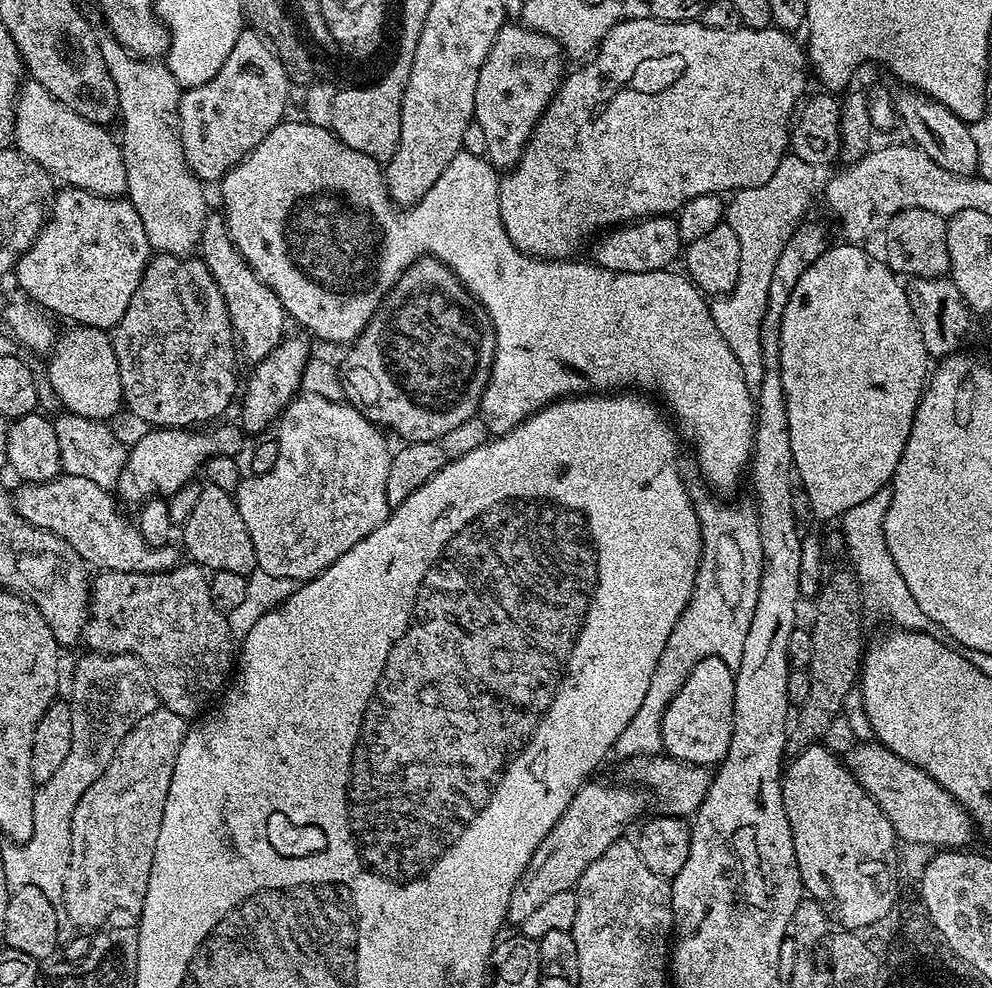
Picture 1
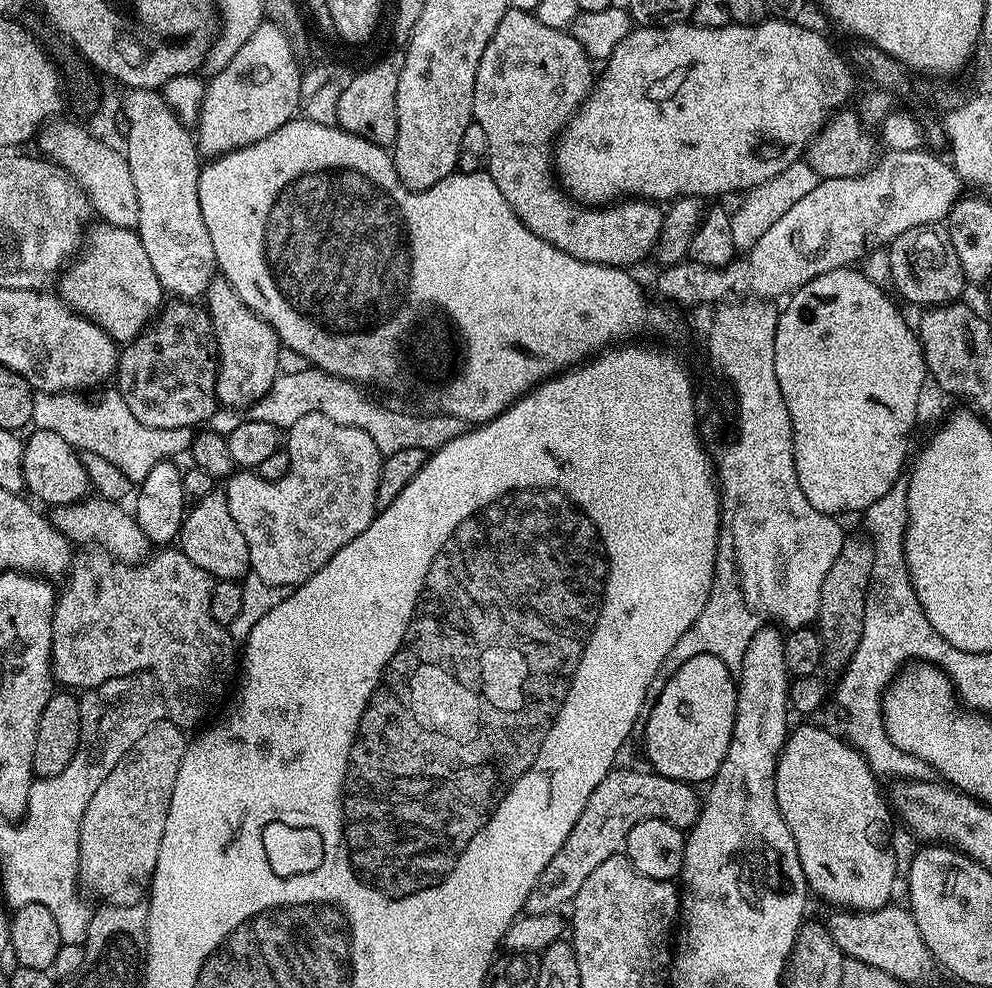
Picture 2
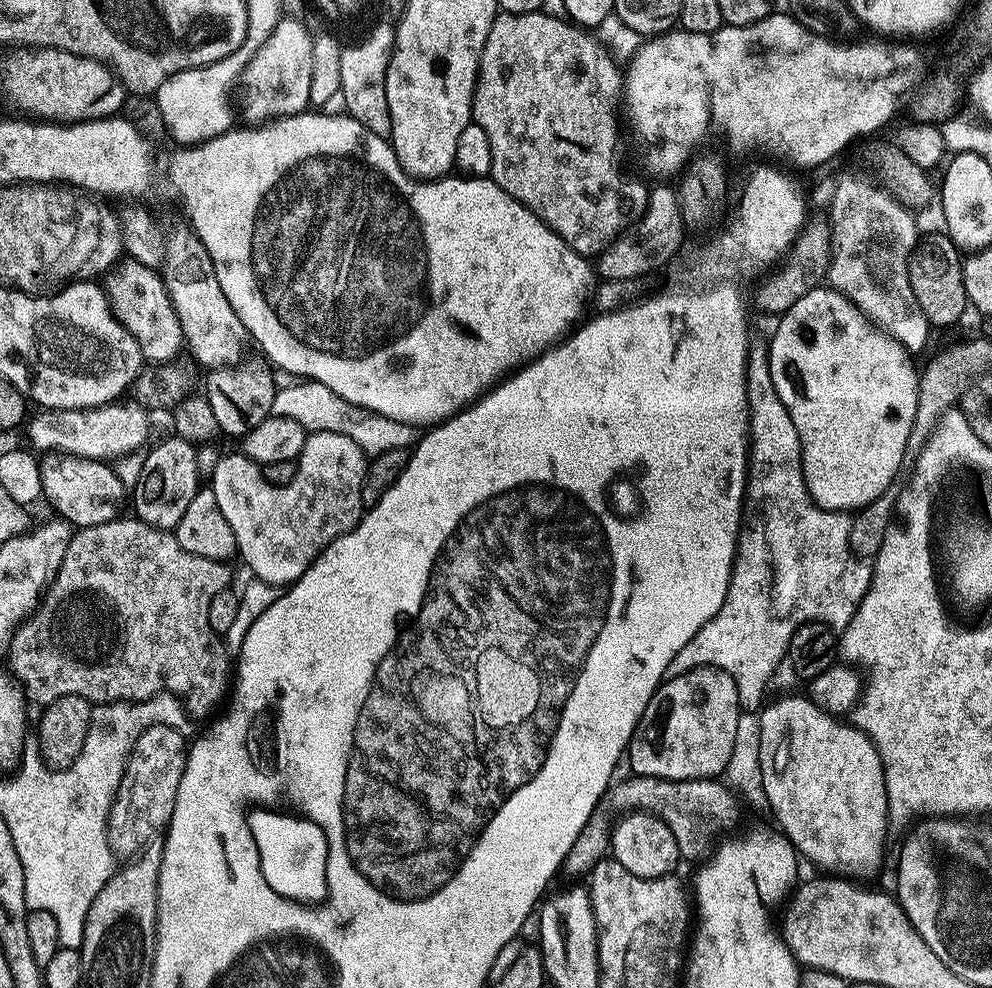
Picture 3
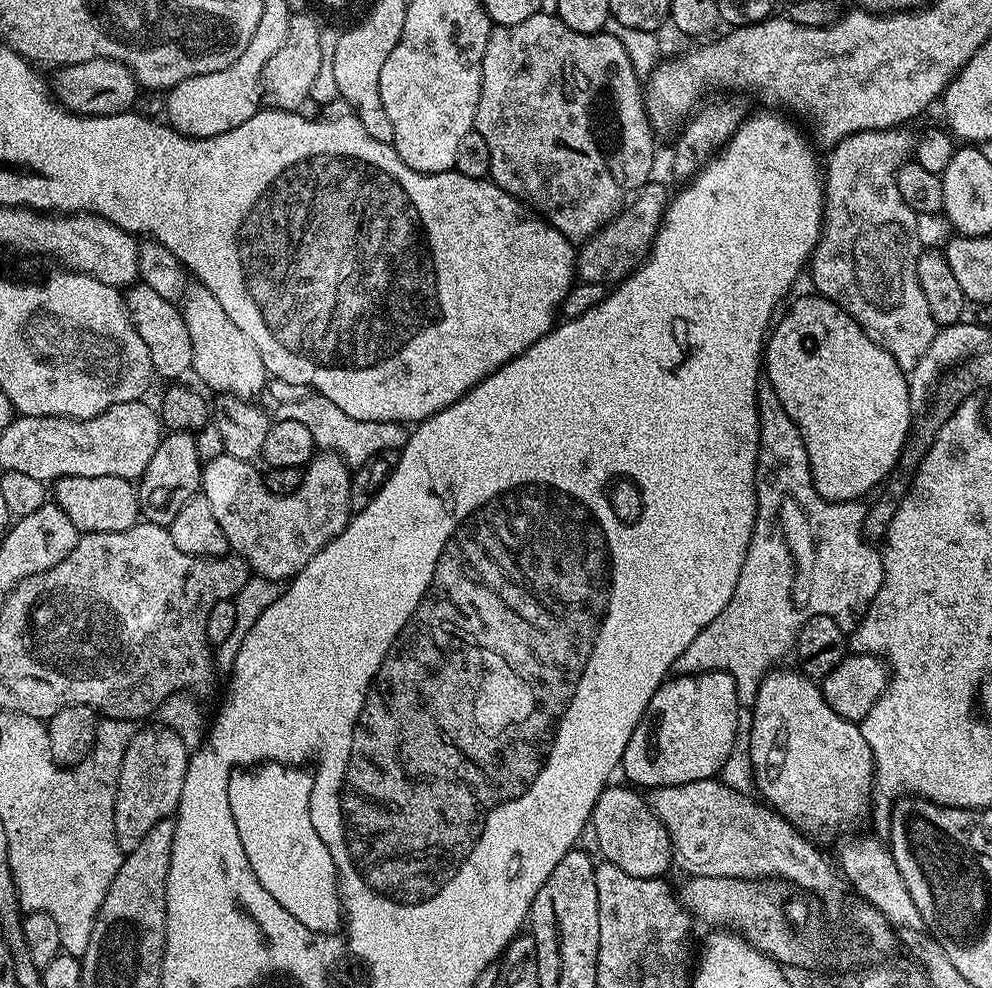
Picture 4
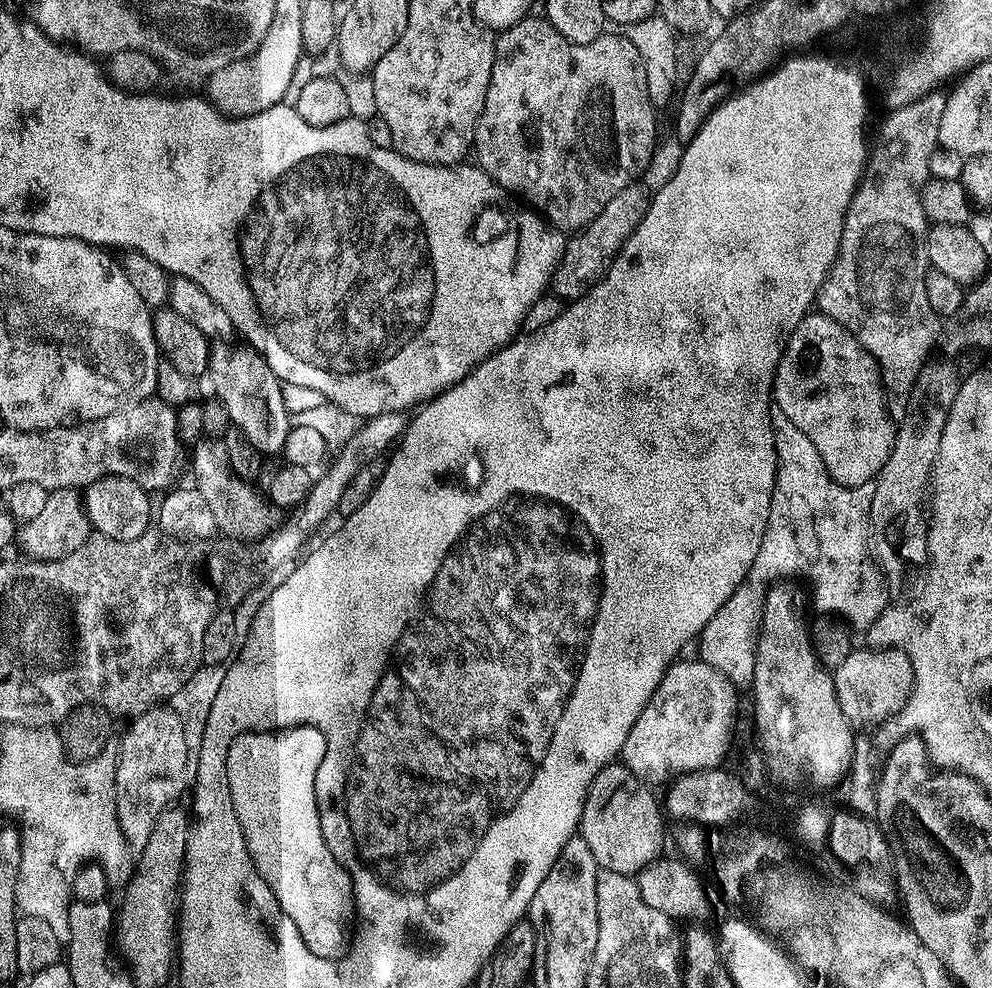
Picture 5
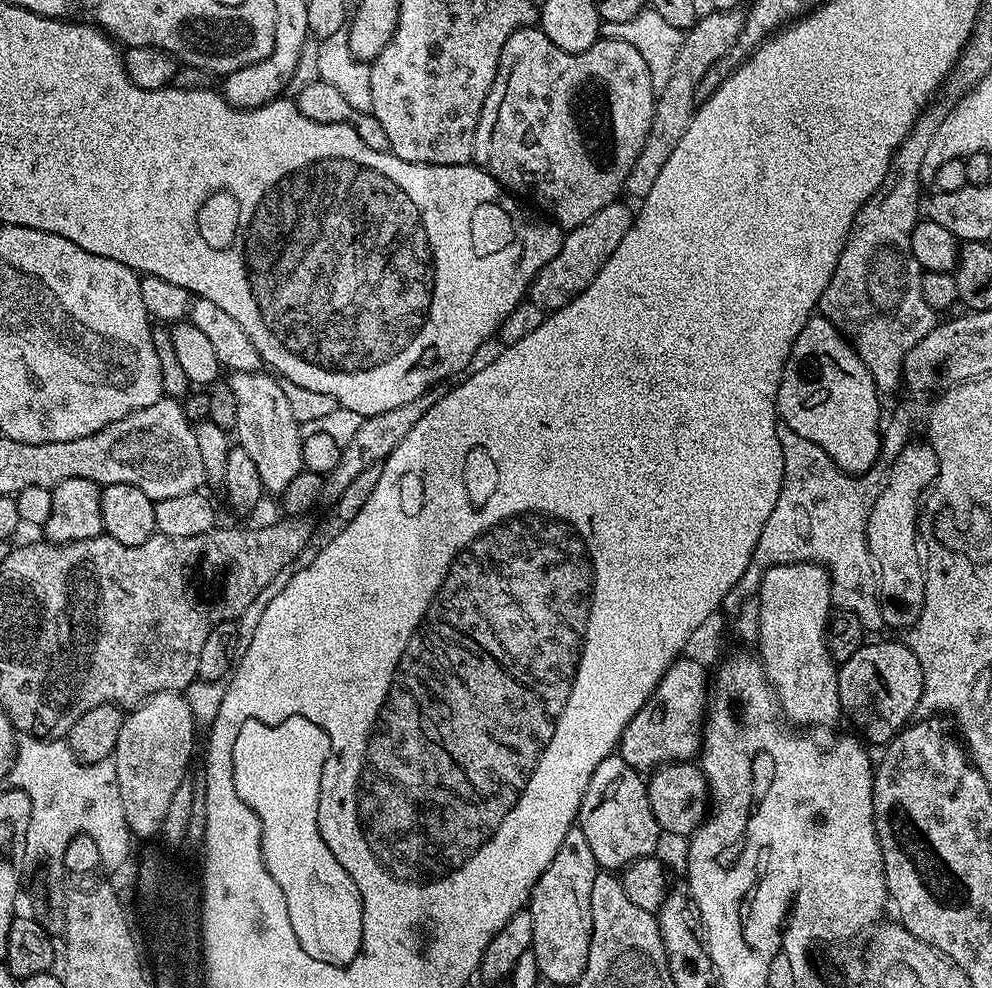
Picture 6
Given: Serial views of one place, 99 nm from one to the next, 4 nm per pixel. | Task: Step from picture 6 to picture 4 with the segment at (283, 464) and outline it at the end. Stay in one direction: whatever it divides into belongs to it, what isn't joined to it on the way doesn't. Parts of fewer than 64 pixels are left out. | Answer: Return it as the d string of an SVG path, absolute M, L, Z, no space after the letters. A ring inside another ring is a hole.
M199 282L193 283L193 285L193 288L191 285L182 297L186 330L190 330L190 338L192 339L191 371L196 372L197 378L206 387L213 388L213 393L241 398L256 398L259 392L265 391L270 380L266 366L262 362L262 354L258 354L258 346L254 346L254 342L250 342L250 338L246 338L246 334L242 334L242 330L238 330L238 326L234 326L234 322L230 322L230 314L226 314L226 310L222 310L222 306L218 306L218 298L214 298L214 294L210 294L208 288Z

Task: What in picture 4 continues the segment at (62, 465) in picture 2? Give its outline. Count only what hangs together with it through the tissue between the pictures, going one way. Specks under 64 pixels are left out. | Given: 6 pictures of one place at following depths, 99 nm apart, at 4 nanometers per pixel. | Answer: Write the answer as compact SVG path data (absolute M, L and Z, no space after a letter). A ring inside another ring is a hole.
M61 476L54 487L54 502L81 534L126 530L141 519L138 488L133 481L117 476Z

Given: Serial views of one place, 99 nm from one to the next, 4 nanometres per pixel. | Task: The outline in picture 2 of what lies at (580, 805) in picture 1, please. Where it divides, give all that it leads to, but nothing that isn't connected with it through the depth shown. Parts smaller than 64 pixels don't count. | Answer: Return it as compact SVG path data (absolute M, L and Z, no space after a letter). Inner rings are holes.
M619 768L609 771L590 794L586 809L578 816L571 834L546 865L527 896L526 914L546 914L569 905L595 867L623 849L626 837L638 822L645 819L670 821L681 830L691 829L695 824L700 816L702 798L693 785L648 770Z

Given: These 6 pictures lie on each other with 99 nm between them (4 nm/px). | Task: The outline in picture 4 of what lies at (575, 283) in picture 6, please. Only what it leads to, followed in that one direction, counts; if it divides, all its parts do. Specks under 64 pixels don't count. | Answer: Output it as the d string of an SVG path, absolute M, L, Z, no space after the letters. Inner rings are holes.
M649 182L636 191L605 228L595 232L588 241L579 245L576 254L576 274L588 284L615 285L637 268L648 257L660 225L664 223L664 211L668 208L670 191L664 184Z

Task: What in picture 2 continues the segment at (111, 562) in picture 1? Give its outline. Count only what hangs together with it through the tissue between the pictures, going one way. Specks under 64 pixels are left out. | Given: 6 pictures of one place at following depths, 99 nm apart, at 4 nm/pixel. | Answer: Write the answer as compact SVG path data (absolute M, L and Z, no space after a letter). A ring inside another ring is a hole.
M90 496L77 504L57 505L50 519L71 543L84 542L86 544L83 545L101 548L125 564L138 564L149 555L152 545L142 534L135 515L122 507L124 506L117 501Z

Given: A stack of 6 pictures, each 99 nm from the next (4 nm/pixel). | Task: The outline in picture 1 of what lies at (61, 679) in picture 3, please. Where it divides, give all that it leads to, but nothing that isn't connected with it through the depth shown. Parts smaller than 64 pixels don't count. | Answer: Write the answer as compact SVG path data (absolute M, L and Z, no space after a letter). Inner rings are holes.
M184 562L168 572L104 570L97 576L100 577L97 580L95 577L90 584L90 611L83 643L88 643L92 647L89 649L96 654L127 652L129 656L136 656L148 667L159 703L163 707L185 718L199 717L213 703L212 695L216 691L219 693L229 683L234 668L234 637L227 615L219 612L210 598L209 577L205 569Z

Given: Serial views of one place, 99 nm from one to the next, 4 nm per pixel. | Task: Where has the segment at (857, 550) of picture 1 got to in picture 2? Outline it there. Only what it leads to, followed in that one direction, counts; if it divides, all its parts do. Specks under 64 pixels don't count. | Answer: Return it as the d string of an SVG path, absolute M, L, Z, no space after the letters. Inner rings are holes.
M878 498L862 513L867 535L874 546L874 562L866 594L866 618L862 622L862 642L839 673L838 696L860 696L860 692L884 694L901 668L913 662L931 662L932 648L949 648L950 642L930 626L912 585L904 560L904 531L896 516L896 500Z

